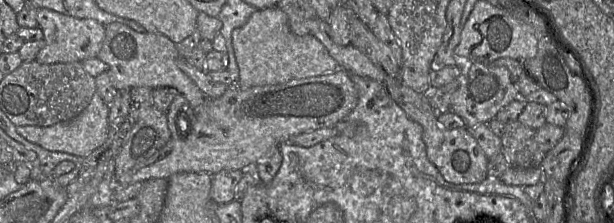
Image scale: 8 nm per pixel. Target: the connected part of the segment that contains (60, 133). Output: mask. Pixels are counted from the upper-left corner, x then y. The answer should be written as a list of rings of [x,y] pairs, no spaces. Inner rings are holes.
[[[96,92],[89,105],[75,118],[63,121],[48,127],[40,126],[16,126],[17,132],[28,141],[41,146],[42,148],[69,153],[78,157],[85,157],[100,147],[108,136],[109,124],[109,105],[103,101]]]

